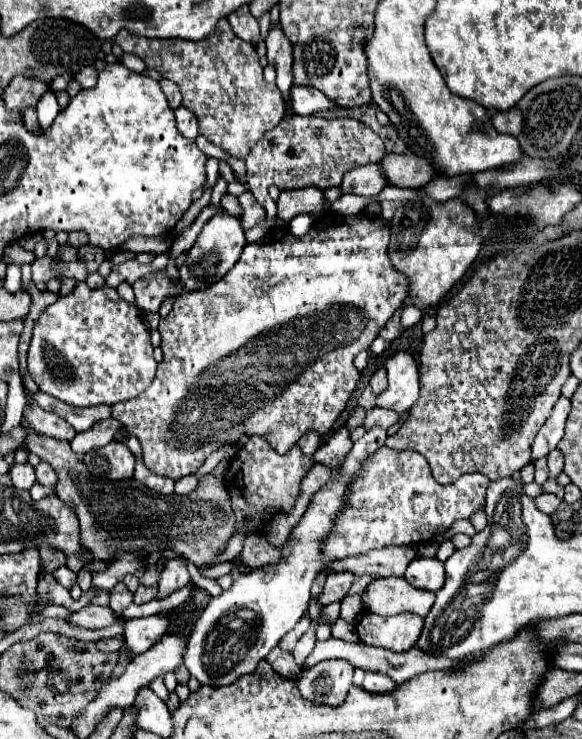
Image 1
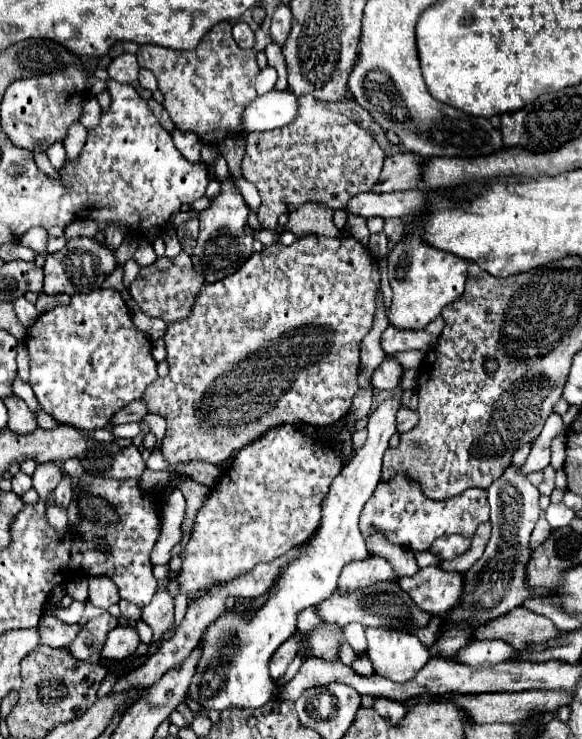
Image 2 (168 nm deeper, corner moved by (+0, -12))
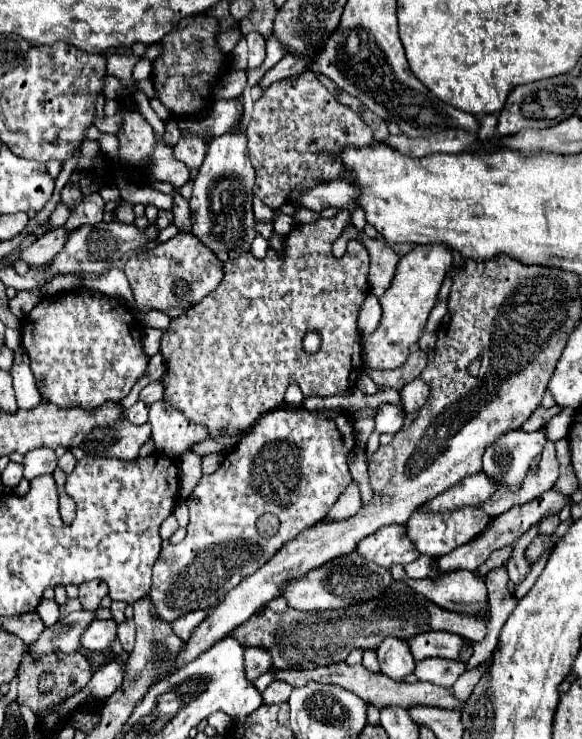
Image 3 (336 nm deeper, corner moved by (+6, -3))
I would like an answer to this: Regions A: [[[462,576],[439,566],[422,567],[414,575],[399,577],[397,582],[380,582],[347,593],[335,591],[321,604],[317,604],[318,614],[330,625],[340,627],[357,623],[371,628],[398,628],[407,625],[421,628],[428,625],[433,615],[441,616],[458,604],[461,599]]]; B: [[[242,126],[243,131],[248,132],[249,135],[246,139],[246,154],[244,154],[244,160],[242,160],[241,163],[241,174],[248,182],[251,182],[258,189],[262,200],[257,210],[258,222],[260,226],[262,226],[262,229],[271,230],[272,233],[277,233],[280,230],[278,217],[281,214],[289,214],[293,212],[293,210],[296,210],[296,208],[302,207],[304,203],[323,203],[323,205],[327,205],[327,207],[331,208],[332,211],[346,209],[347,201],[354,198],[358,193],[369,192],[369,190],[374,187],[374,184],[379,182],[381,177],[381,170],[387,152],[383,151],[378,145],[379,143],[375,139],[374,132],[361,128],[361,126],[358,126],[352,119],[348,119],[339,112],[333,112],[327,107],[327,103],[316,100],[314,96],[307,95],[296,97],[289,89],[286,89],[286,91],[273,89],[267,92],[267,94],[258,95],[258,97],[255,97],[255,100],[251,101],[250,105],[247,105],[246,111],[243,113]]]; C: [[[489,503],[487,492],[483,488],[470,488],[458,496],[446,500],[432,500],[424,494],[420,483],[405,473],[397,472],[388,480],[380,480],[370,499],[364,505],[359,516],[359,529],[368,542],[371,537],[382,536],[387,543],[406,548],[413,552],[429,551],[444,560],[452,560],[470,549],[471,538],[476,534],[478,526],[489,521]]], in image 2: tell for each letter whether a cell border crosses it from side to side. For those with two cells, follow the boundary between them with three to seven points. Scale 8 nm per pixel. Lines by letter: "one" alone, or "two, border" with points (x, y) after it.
A: two, border (397, 582), (416, 606), (433, 614)
B: two, border (298, 97), (298, 112), (292, 121), (285, 126), (249, 133)
C: two, border (470, 539), (467, 536), (458, 534), (444, 535), (439, 537), (429, 547), (429, 550)

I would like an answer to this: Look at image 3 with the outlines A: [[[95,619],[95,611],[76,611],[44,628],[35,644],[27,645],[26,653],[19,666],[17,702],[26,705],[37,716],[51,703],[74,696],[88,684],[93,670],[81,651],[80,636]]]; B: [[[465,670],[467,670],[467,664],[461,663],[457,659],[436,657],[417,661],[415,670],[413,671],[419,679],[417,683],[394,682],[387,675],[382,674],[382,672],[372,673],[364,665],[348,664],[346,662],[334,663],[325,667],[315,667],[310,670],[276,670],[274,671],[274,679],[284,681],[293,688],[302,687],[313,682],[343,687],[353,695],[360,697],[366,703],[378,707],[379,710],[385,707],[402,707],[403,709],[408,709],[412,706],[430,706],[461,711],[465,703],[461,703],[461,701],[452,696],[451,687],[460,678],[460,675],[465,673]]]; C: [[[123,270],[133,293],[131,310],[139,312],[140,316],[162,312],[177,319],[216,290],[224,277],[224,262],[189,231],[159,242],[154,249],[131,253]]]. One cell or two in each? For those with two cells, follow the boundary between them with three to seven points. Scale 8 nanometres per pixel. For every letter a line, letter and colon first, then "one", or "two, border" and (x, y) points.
A: two, border (80, 651), (69, 653), (58, 651), (38, 656), (26, 653)
B: two, border (419, 681), (429, 681), (439, 686), (450, 688)
C: one

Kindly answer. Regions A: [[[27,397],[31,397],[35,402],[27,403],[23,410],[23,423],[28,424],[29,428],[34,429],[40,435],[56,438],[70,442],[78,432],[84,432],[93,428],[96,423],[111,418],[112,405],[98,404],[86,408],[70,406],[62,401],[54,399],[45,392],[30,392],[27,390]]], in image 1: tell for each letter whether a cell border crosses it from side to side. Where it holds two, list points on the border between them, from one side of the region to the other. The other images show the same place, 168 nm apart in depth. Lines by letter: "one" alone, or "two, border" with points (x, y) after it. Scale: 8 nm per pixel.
A: two, border (35, 402), (42, 408), (53, 411), (62, 417), (77, 432)

